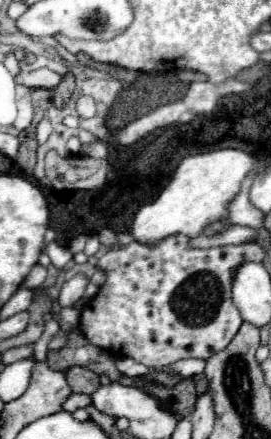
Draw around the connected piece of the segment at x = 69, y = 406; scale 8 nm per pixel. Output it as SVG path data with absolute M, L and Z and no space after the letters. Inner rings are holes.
M71 393L71 395L65 399L63 409L69 411L69 413L73 413L75 409L79 409L79 407L87 407L89 403L91 403L91 397L89 397L89 395L83 395L83 393Z

